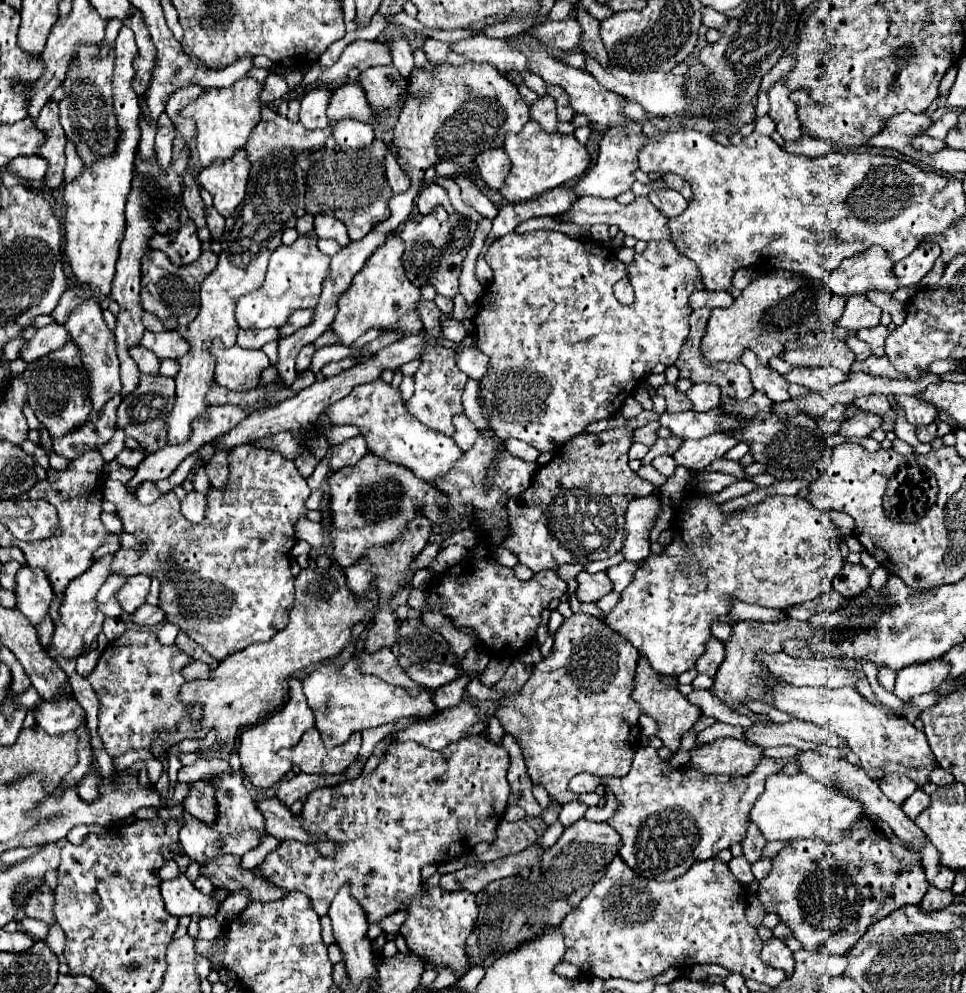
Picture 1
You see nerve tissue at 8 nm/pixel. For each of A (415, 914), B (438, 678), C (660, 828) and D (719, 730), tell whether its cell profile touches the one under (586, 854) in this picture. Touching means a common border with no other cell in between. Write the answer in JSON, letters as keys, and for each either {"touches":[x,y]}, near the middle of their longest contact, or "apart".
{"A":{"touches":[470,934]},"B":"apart","C":{"touches":[618,833]},"D":"apart"}

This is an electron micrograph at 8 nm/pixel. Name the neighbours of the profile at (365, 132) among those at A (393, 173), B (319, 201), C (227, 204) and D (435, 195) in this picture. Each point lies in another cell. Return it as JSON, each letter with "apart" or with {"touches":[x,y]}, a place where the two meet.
{"A":"apart","B":{"touches":[355,148]},"C":"apart","D":"apart"}

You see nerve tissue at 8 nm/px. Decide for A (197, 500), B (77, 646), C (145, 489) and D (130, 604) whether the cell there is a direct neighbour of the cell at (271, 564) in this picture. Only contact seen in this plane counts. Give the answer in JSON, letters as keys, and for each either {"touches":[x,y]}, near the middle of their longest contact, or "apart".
{"A":{"touches":[188,519]},"B":{"touches":[112,562]},"C":{"touches":[145,503]},"D":{"touches":[140,574]}}

